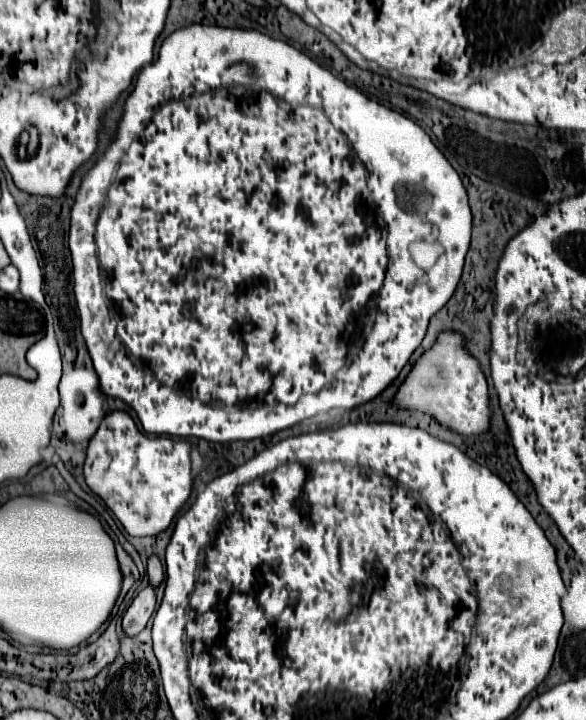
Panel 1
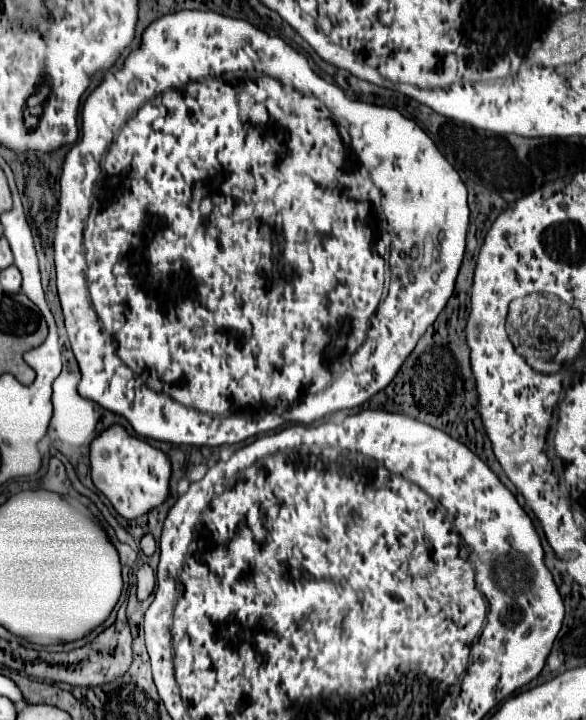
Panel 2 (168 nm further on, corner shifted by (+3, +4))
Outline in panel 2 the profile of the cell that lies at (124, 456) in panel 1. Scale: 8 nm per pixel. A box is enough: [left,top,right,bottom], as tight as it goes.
[91,425,171,519]

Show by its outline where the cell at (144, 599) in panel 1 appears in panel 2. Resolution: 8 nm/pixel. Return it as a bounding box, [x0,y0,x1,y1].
[137,563,155,601]

